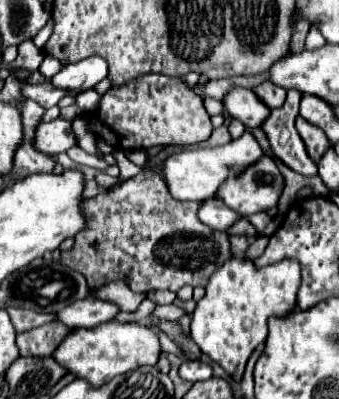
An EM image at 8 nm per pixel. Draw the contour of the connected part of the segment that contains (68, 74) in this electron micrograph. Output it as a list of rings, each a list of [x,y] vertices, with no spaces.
[[[92,56],[74,64],[66,64],[56,76],[52,76],[52,84],[56,88],[68,88],[68,90],[90,90],[106,76],[108,76],[108,62],[100,56]]]

